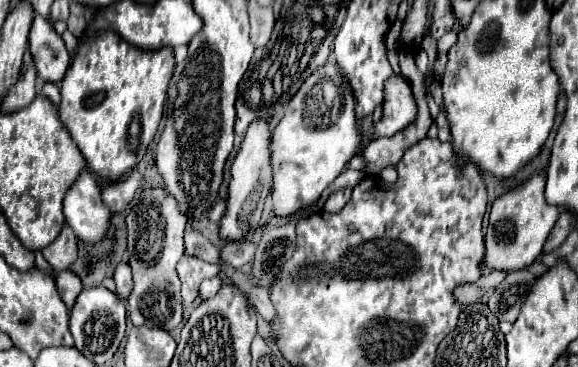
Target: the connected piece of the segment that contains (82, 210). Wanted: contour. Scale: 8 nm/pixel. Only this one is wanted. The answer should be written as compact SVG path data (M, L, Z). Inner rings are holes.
M82 172L64 196L64 218L84 242L98 242L108 232L110 210L100 198L92 172Z

